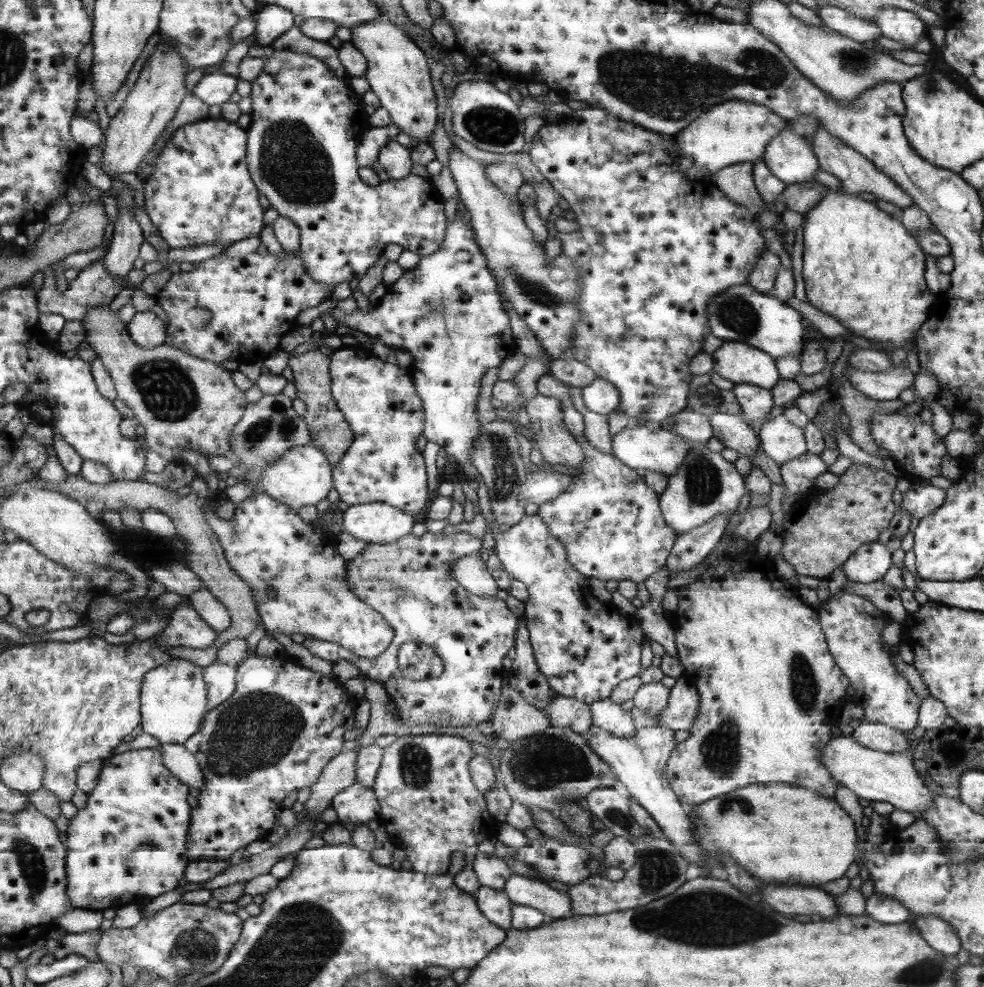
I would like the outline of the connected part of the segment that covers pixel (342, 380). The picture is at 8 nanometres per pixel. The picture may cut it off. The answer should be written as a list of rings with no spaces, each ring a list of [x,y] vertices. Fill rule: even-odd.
[[[343,346],[340,349],[333,350],[330,356],[329,375],[333,380],[333,398],[337,402],[338,409],[345,414],[345,420],[349,422],[350,429],[353,430],[355,439],[350,446],[349,451],[342,457],[342,460],[333,468],[333,487],[338,491],[340,500],[346,502],[349,506],[357,504],[368,504],[382,502],[393,505],[394,508],[403,509],[410,516],[414,517],[414,514],[422,512],[422,508],[426,505],[428,500],[428,482],[426,482],[426,466],[424,466],[424,460],[416,448],[416,440],[422,436],[422,432],[425,429],[425,410],[424,402],[422,398],[417,394],[416,382],[413,381],[413,377],[410,374],[410,367],[400,367],[398,362],[390,364],[380,360],[374,355],[369,348],[362,348],[361,346]]]

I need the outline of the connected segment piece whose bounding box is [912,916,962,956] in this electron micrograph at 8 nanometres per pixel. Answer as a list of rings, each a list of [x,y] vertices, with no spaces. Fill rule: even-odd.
[[[920,917],[912,922],[921,936],[934,944],[934,949],[946,956],[956,956],[962,944],[954,928],[946,920],[936,917]]]

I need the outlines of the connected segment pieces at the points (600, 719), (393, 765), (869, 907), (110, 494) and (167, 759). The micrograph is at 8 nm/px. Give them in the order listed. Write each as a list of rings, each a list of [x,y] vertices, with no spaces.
[[[608,698],[594,701],[590,705],[594,726],[603,728],[620,738],[628,738],[634,734],[637,726],[630,711],[625,711],[620,703]]]
[[[454,731],[398,737],[394,743],[383,748],[385,753],[373,784],[373,791],[381,803],[378,820],[386,828],[390,844],[406,851],[413,871],[428,875],[445,875],[449,872],[452,853],[460,850],[465,856],[465,866],[455,875],[454,881],[458,888],[472,895],[481,889],[481,882],[473,870],[474,860],[479,853],[478,844],[492,837],[492,828],[496,822],[488,814],[484,796],[480,794],[469,771],[469,763],[477,755],[470,743],[469,740],[454,735]]]
[[[875,893],[866,899],[865,915],[882,924],[903,924],[910,920],[910,911],[902,903]]]
[[[82,473],[69,474],[67,481],[62,483],[59,488],[66,496],[71,496],[81,501],[89,508],[89,512],[98,520],[102,520],[104,513],[111,508],[121,513],[125,508],[135,508],[144,512],[147,508],[160,510],[166,514],[174,526],[176,534],[182,536],[188,544],[190,553],[188,553],[188,568],[193,570],[204,582],[204,588],[208,589],[228,610],[231,616],[231,627],[222,633],[217,633],[214,643],[206,649],[188,648],[188,646],[176,646],[169,648],[168,653],[171,658],[182,659],[193,662],[194,665],[206,666],[216,663],[218,651],[224,644],[234,638],[245,638],[256,628],[256,623],[262,621],[256,609],[252,592],[249,584],[236,574],[229,562],[226,560],[225,552],[218,542],[217,536],[212,528],[206,524],[204,518],[203,505],[209,501],[202,498],[198,493],[192,491],[188,495],[180,495],[176,491],[171,491],[156,484],[150,484],[144,480],[122,480],[114,481],[108,484],[94,484],[90,482]]]
[[[164,744],[160,745],[162,756],[164,757],[164,764],[166,768],[178,780],[185,782],[192,786],[192,788],[200,789],[204,786],[205,776],[196,760],[196,757],[186,750],[182,744]]]

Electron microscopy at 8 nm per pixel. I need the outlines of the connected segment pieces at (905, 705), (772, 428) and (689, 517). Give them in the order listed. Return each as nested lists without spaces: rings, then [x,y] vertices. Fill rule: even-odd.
[[[842,589],[819,606],[821,625],[829,643],[835,664],[842,669],[856,690],[855,699],[865,710],[864,720],[886,724],[903,733],[916,728],[921,707],[920,697],[910,683],[900,676],[890,656],[882,648],[882,628],[892,621],[868,599]]]
[[[784,415],[764,422],[759,440],[763,452],[780,466],[809,452],[805,430],[794,426]]]
[[[693,442],[685,463],[669,477],[668,486],[660,496],[661,512],[666,525],[673,528],[677,536],[682,535],[710,523],[716,517],[732,517],[746,494],[746,487],[732,463],[726,462],[720,454],[710,452],[704,444]]]

